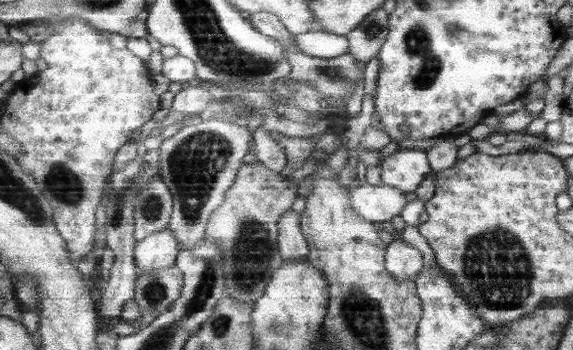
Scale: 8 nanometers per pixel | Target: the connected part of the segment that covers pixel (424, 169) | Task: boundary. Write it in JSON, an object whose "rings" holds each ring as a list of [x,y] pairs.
{"rings":[[[404,149],[383,159],[383,184],[395,186],[404,193],[417,192],[433,171],[427,152]]]}

